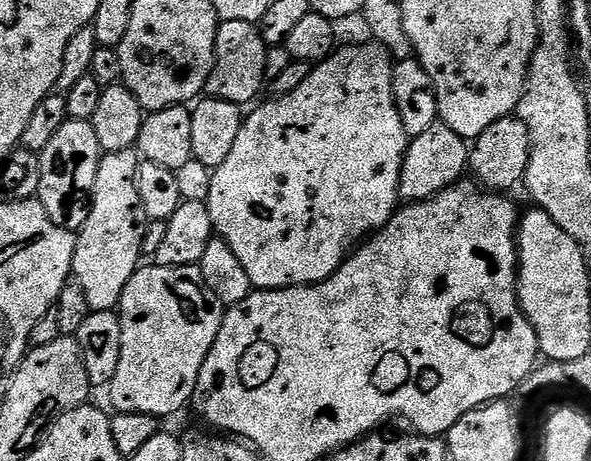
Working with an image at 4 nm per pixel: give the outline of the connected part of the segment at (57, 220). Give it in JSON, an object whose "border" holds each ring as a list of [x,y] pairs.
{"border":[[[91,121],[64,122],[62,128],[58,128],[54,140],[46,144],[39,156],[42,184],[38,184],[38,200],[42,208],[46,208],[46,216],[50,216],[58,228],[79,232],[86,224],[86,216],[90,216],[92,211],[92,189],[98,180],[98,164],[102,157],[98,136]]]}

